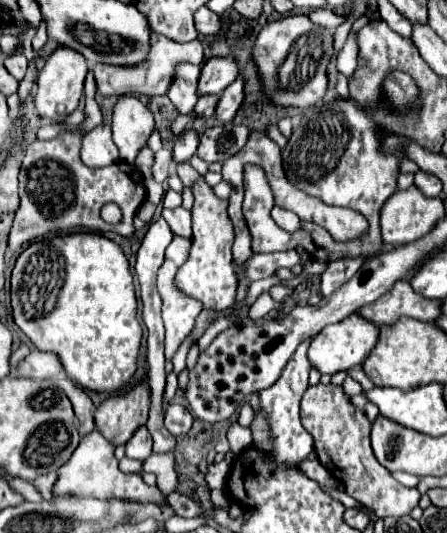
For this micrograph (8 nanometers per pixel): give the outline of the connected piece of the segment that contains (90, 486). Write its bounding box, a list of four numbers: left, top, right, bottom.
[53,431,165,501]

